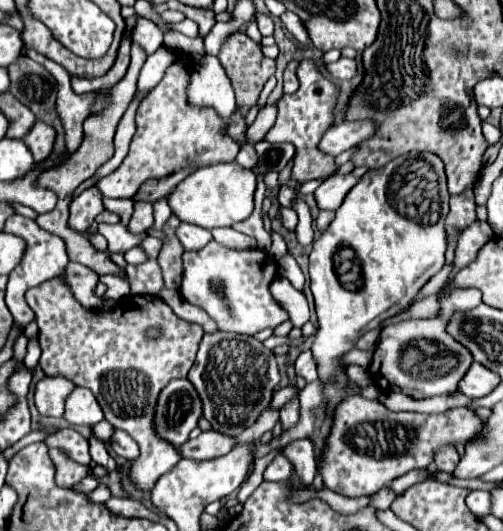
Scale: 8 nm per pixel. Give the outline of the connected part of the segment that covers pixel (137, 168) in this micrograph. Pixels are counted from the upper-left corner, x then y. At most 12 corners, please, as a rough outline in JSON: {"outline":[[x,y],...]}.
{"outline":[[177,54],[141,100],[137,132],[103,196],[149,178],[235,160],[213,108],[189,104],[193,66]]}

